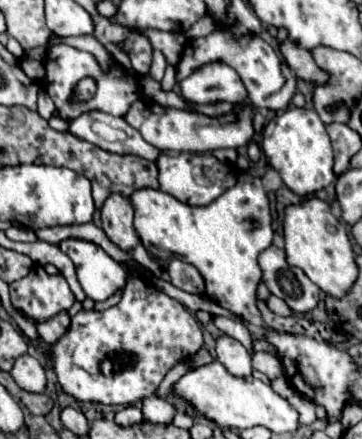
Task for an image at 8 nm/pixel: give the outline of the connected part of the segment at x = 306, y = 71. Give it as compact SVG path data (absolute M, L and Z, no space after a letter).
M286 39L284 43L280 43L280 51L288 63L288 67L296 73L296 77L302 77L314 85L320 85L320 83L326 83L328 75L314 63L310 51L306 49L300 49L294 41Z

